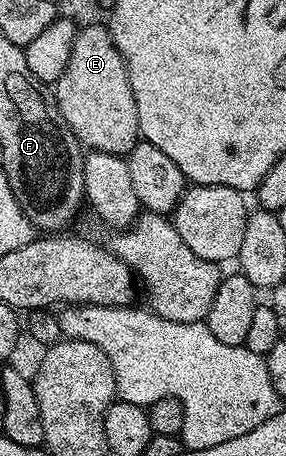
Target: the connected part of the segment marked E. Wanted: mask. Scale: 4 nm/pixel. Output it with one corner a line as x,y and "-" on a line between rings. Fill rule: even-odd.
93,23
78,30
71,57
67,57
67,69
63,69
63,77
55,84
55,94
59,113
82,148
122,157
135,149
141,133
135,93
131,93
125,62
119,49
115,49
108,26

